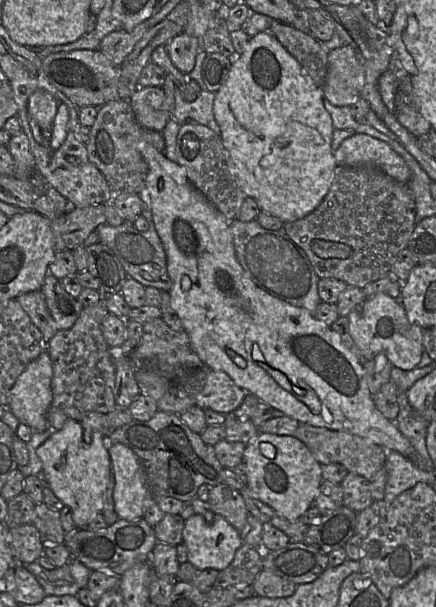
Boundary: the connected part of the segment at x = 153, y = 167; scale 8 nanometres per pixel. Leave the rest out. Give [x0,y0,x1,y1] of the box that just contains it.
[136,140,419,462]

